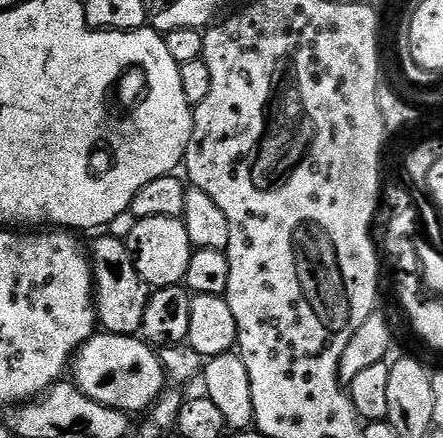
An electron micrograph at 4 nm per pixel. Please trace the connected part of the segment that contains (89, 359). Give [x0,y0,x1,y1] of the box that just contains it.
[74,332,166,415]

